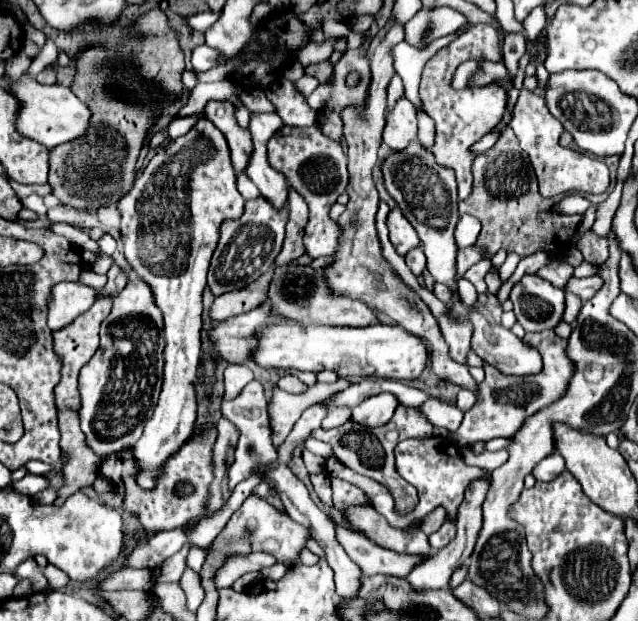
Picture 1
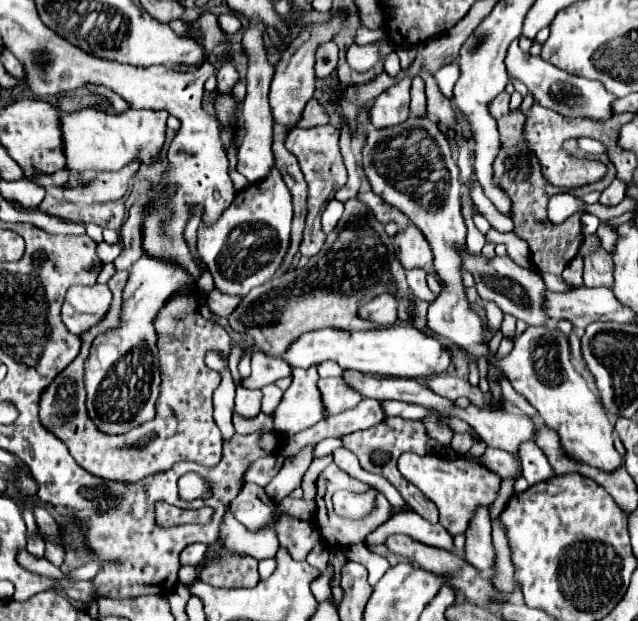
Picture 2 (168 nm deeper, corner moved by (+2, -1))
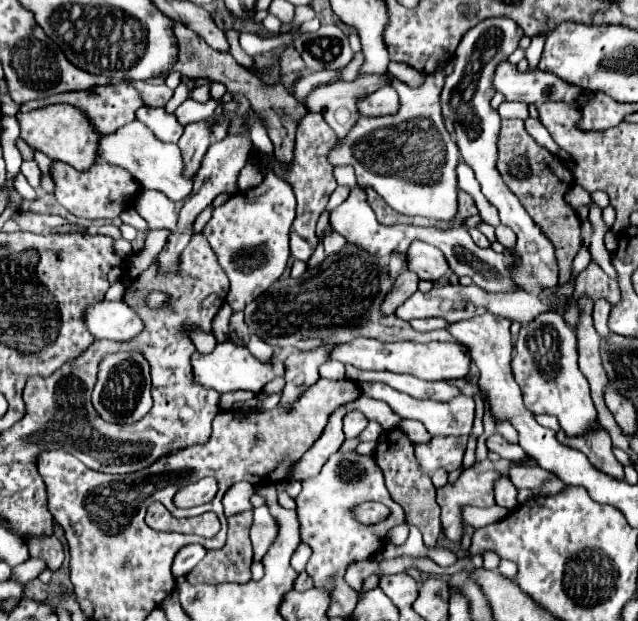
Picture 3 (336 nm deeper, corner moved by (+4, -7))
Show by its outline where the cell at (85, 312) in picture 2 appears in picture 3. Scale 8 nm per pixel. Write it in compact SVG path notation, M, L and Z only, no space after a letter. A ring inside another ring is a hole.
M104 298L94 302L84 310L82 320L94 338L124 342L142 330L142 322L136 312L132 308L126 308L122 300L110 302Z

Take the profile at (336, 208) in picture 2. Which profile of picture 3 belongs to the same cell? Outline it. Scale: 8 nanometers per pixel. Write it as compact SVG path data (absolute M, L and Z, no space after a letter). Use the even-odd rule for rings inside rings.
M328 226L328 228L324 230L324 234L322 234L322 244L324 244L326 254L334 254L334 252L344 250L346 240L344 240L332 226Z

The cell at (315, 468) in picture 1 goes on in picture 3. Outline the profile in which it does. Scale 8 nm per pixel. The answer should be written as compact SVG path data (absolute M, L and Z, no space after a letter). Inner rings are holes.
M370 420L370 422L368 422L368 426L364 428L364 432L362 432L358 438L360 438L360 442L372 442L372 440L376 440L382 432L384 432L384 430L382 430L382 426L380 426L378 422Z

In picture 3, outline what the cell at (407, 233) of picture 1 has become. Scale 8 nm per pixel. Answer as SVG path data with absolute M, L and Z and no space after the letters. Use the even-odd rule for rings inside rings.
M412 242L406 250L406 262L408 270L416 272L420 280L436 280L444 274L448 274L448 264L438 252L438 248L426 244L426 242Z

